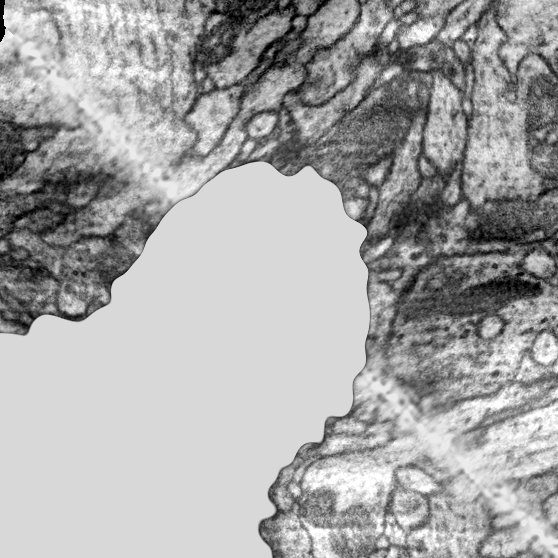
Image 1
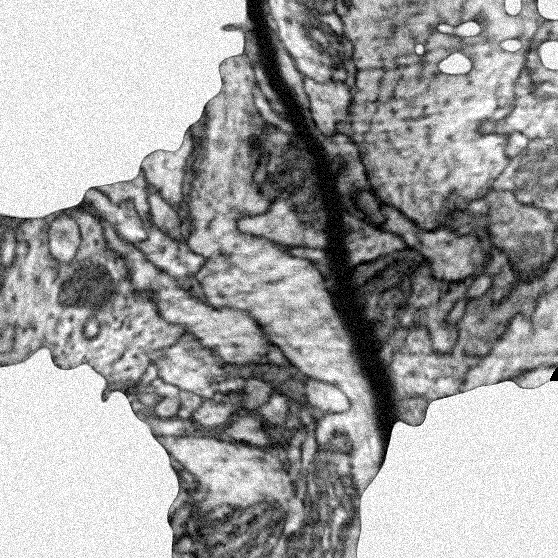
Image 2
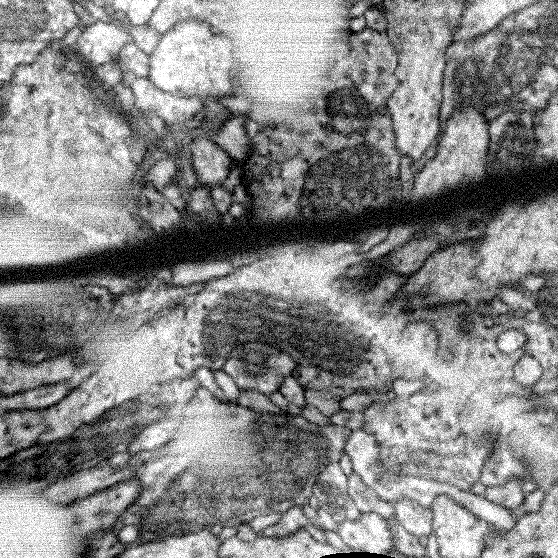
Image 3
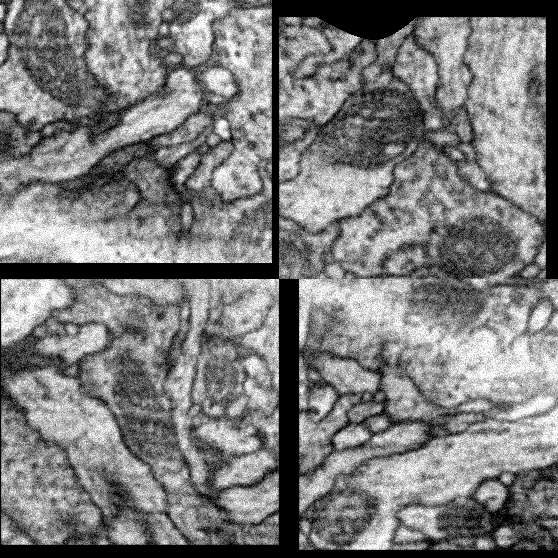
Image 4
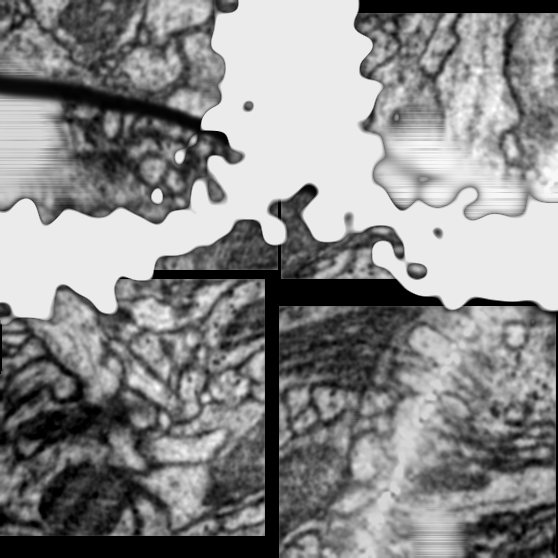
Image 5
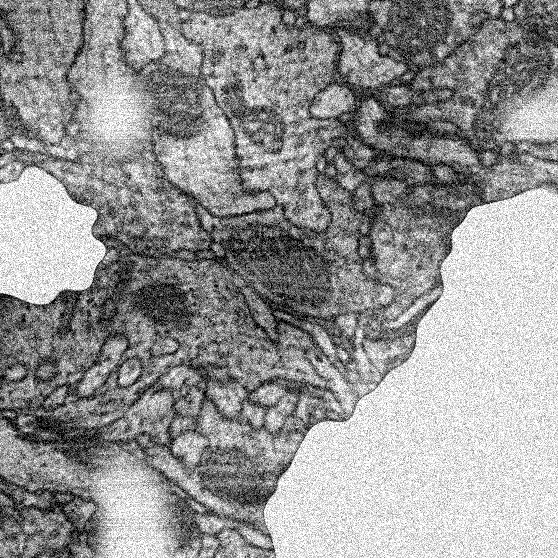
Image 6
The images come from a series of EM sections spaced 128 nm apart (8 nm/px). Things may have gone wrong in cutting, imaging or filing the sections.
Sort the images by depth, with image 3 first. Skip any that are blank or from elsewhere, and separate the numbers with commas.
3, 5, 6, 4, 1, 2

